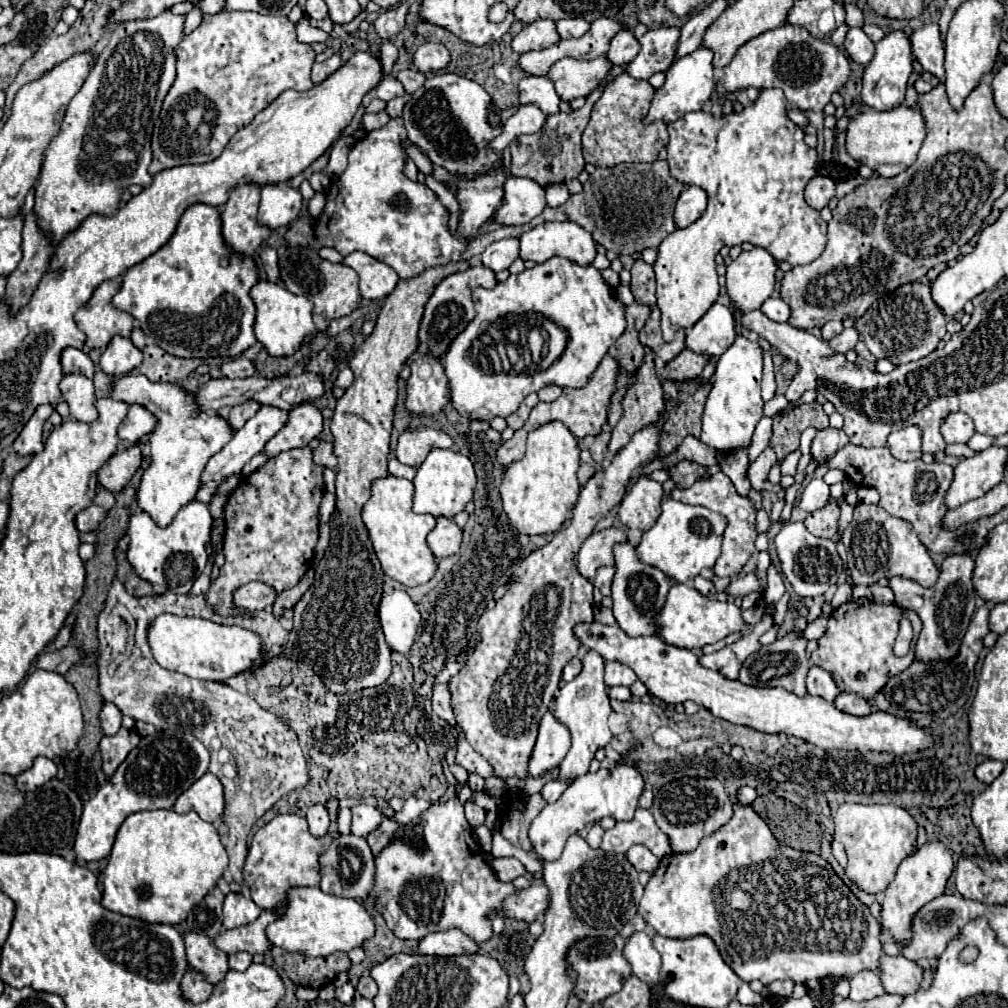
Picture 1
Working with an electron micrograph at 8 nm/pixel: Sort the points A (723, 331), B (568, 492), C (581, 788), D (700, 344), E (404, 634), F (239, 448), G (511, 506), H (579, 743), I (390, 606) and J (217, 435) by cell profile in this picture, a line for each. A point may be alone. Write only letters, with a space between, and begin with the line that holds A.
A D
B G
C
E I
F
H
J

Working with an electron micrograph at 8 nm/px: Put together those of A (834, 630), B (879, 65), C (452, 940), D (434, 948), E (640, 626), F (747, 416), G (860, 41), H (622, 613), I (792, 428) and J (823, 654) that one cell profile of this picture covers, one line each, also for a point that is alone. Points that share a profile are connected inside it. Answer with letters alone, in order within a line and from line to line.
A J
B
C D
E H
F
G
I

